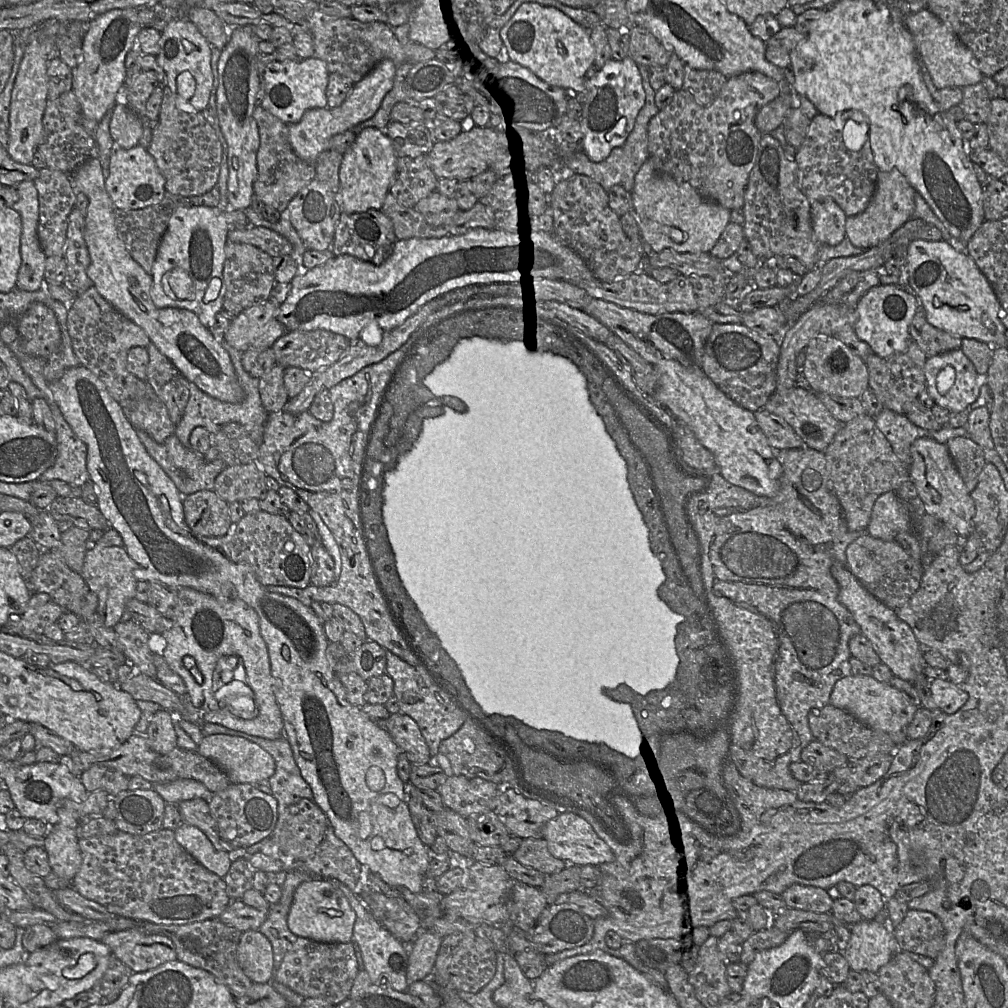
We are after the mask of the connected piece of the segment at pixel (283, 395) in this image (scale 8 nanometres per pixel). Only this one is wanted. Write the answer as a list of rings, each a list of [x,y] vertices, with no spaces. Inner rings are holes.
[[[276,364],[259,379],[259,391],[264,409],[268,413],[282,411],[289,399],[283,383],[285,367]]]

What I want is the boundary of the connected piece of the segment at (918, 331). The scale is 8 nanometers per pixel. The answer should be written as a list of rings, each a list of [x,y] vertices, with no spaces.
[[[919,308],[909,327],[910,339],[914,340],[927,358],[961,349],[962,339],[932,326]]]

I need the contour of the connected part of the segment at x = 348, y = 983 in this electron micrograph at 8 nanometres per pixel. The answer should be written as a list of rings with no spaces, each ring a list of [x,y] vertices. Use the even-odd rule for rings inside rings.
[[[298,937],[280,964],[275,980],[304,998],[321,998],[338,1005],[349,997],[358,971],[353,943],[323,943]]]

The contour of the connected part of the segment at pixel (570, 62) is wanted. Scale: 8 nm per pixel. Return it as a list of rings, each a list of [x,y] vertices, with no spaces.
[[[523,3],[501,30],[506,59],[513,61],[535,74],[549,85],[563,89],[585,92],[585,74],[595,62],[595,49],[590,39],[590,29],[586,29],[555,7],[539,3]]]

